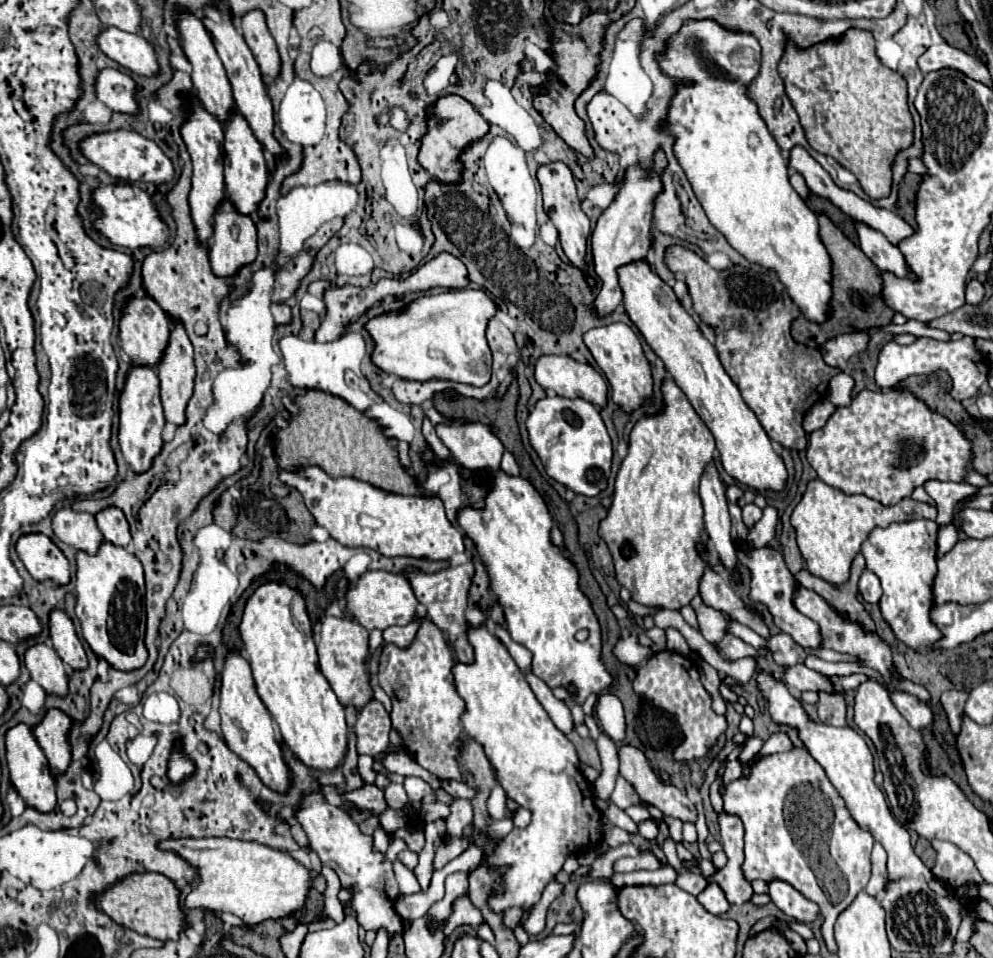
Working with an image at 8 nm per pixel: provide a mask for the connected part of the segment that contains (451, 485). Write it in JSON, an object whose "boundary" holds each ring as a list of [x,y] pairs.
{"boundary":[[[449,461],[449,463],[445,463],[445,471],[449,473],[449,483],[447,485],[443,485],[441,489],[439,489],[439,499],[443,501],[443,505],[445,505],[445,511],[447,511],[447,517],[451,519],[451,523],[455,523],[455,515],[457,515],[457,511],[459,511],[459,507],[463,505],[463,491],[461,491],[461,479],[459,479],[459,475],[457,475],[457,467]]]}

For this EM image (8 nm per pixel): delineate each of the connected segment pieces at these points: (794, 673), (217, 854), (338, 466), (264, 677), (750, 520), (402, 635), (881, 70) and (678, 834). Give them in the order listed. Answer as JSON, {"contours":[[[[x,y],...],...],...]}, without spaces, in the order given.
{"contours":[[[[797,663],[793,667],[785,667],[783,681],[797,691],[833,691],[831,683],[825,675],[807,669],[803,663]]],[[[169,837],[159,841],[157,847],[163,851],[173,851],[199,875],[191,885],[191,893],[183,899],[183,907],[229,911],[251,925],[261,923],[263,919],[279,919],[295,909],[301,909],[313,877],[313,873],[297,863],[287,851],[271,849],[253,841],[237,841],[227,837]]],[[[307,389],[305,395],[295,395],[293,403],[297,405],[297,413],[289,415],[287,427],[277,431],[275,441],[275,457],[281,469],[293,471],[297,467],[317,465],[335,479],[353,477],[401,495],[425,493],[401,467],[397,449],[381,433],[381,427],[373,419],[367,419],[361,411],[353,409],[343,399],[321,389]]],[[[267,581],[255,589],[255,593],[247,599],[243,617],[239,623],[239,635],[243,641],[243,649],[249,657],[253,681],[257,693],[269,713],[273,715],[275,723],[279,725],[281,737],[287,747],[311,769],[315,771],[333,771],[347,749],[347,723],[345,723],[345,709],[339,703],[337,695],[333,693],[329,681],[319,671],[317,649],[313,641],[311,621],[307,615],[305,599],[299,589],[289,587],[285,581]]],[[[747,503],[745,507],[743,507],[743,521],[745,521],[745,525],[751,529],[753,525],[755,525],[755,521],[759,521],[761,519],[761,509],[755,505],[755,503]]],[[[417,621],[409,623],[409,625],[403,625],[403,627],[387,627],[383,631],[383,641],[385,643],[393,643],[397,647],[407,647],[415,637],[417,627],[419,627]]],[[[847,29],[839,39],[827,39],[799,49],[787,41],[779,61],[779,75],[785,81],[787,97],[791,99],[809,145],[831,155],[839,165],[849,169],[863,191],[871,199],[889,195],[891,161],[899,149],[913,141],[913,121],[907,109],[907,85],[903,77],[887,69],[875,55],[871,31]]],[[[666,817],[666,821],[668,823],[670,837],[675,841],[682,843],[683,835],[682,835],[682,827],[683,823],[679,819],[672,819]]]]}

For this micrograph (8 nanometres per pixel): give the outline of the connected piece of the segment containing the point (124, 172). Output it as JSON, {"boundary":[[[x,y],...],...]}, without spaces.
{"boundary":[[[117,129],[117,131],[103,131],[103,133],[93,133],[85,139],[79,141],[79,149],[83,157],[87,157],[91,163],[107,171],[111,177],[119,181],[151,181],[151,183],[161,183],[169,181],[173,177],[173,165],[171,161],[163,155],[163,151],[157,147],[155,141],[141,137],[135,131],[127,129]]]}

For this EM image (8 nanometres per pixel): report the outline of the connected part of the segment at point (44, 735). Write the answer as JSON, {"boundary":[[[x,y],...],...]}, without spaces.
{"boundary":[[[47,709],[41,721],[33,727],[33,735],[39,747],[45,751],[53,775],[63,773],[71,759],[71,747],[67,741],[69,727],[71,719],[61,709]]]}

